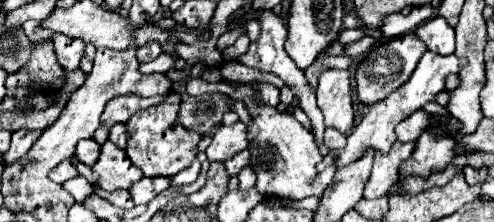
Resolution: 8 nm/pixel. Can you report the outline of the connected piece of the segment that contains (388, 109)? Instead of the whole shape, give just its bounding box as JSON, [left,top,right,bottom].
[334,52,466,168]

